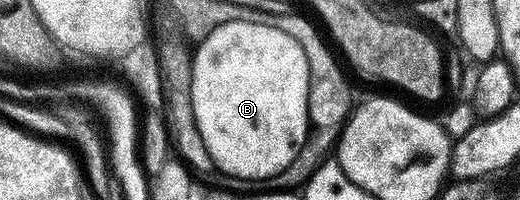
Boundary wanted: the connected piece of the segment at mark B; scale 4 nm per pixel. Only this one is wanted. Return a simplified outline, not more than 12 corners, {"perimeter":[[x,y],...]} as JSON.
{"perimeter":[[270,28],[208,34],[189,111],[217,171],[301,150],[306,60]]}

